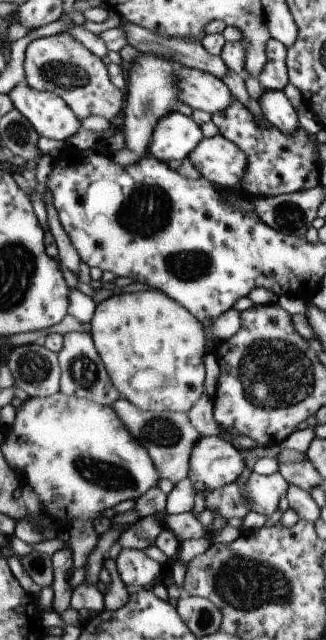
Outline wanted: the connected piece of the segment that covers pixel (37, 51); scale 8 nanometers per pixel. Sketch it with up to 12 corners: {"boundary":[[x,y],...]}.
{"boundary":[[72,34],[28,46],[26,81],[81,121],[127,100],[100,56]]}

